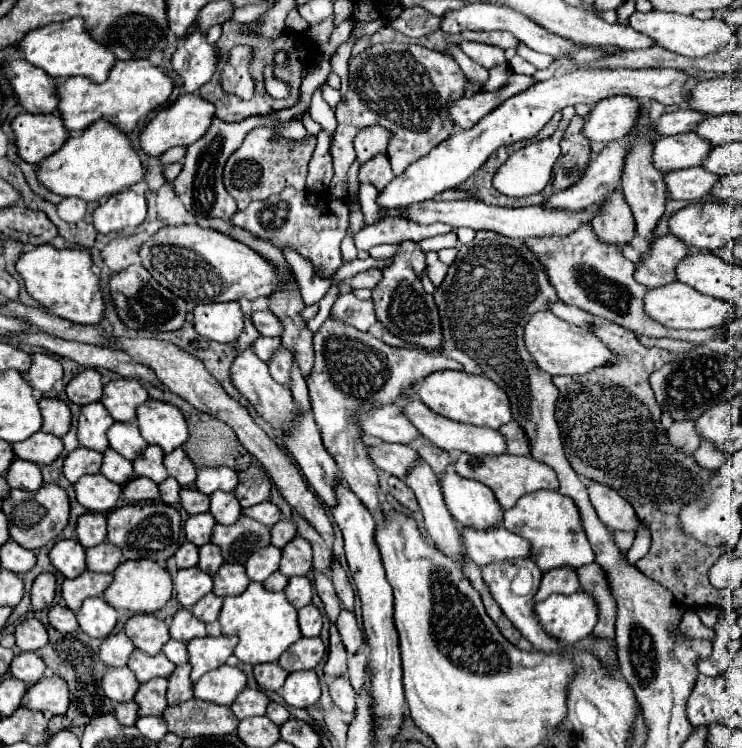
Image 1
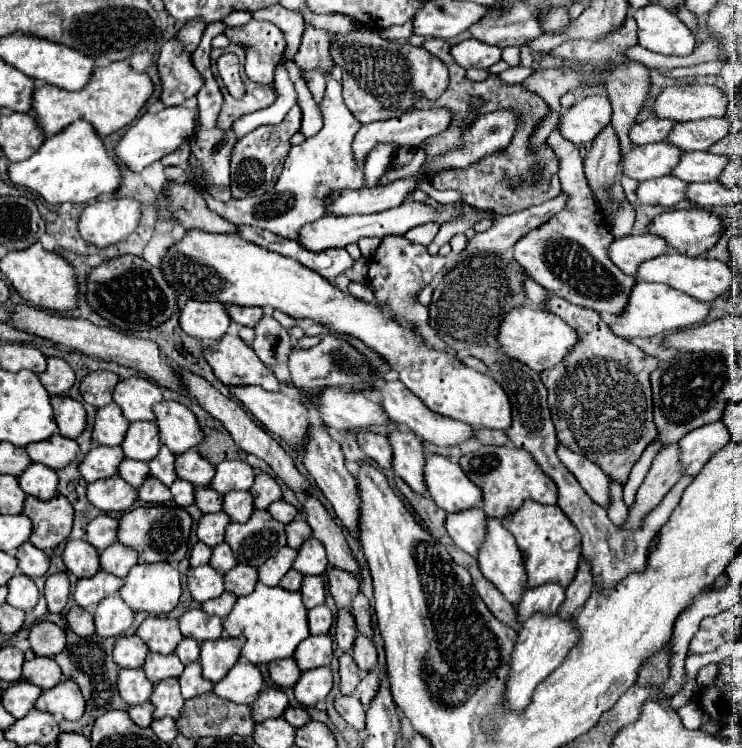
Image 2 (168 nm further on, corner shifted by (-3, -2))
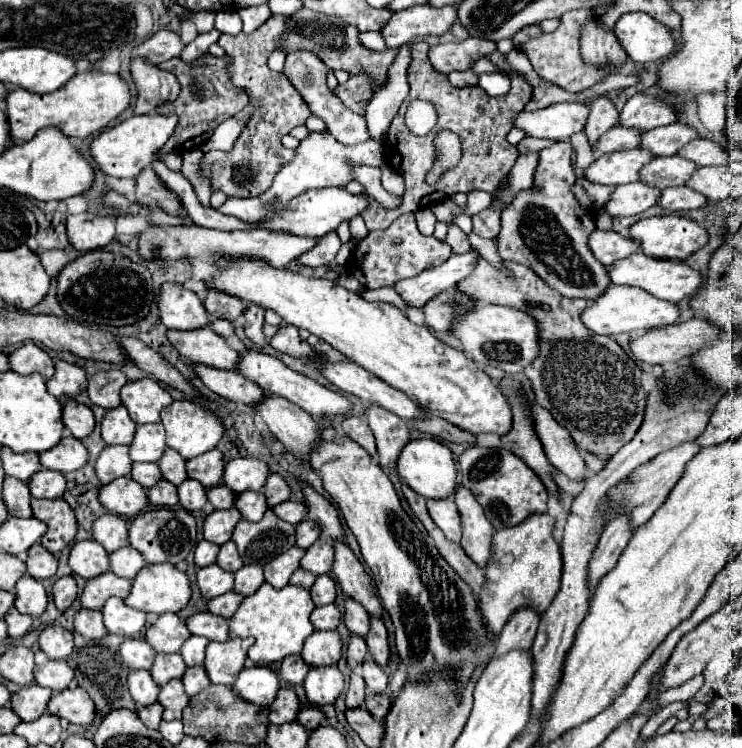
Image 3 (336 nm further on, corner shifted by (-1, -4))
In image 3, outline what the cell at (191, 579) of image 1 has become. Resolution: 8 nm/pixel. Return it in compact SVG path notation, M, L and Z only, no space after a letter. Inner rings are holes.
M215 564L205 566L197 572L197 586L201 590L201 596L211 600L211 598L217 598L233 588L233 574L221 570Z

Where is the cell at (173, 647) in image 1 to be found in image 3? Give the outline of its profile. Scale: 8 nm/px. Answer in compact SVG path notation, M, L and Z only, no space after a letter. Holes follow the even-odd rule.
M191 636L189 640L185 640L185 644L181 646L181 656L185 660L187 666L201 666L203 658L205 658L205 646L209 644L207 638L201 636Z

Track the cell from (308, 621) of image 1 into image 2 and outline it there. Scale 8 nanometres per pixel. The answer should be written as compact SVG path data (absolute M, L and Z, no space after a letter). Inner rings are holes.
M321 604L321 606L309 610L309 630L311 630L311 634L327 634L331 624L333 624L333 614L331 614L329 606Z

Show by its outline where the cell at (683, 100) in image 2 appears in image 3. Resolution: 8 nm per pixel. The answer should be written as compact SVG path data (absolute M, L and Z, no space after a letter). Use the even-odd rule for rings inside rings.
M635 94L633 98L627 100L619 118L621 118L621 126L653 130L653 128L677 122L677 116L679 112L673 104L665 104L657 96Z

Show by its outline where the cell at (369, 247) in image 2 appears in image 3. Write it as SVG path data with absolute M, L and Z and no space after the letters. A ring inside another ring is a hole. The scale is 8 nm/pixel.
M353 218L353 222L349 222L349 226L351 226L351 236L355 242L361 242L365 238L365 234L369 234L363 218Z

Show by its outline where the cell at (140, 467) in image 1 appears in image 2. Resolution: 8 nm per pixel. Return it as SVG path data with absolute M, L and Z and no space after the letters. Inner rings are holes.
M161 446L159 454L149 462L149 468L151 468L151 476L159 478L165 486L171 486L175 480L177 480L177 474L175 474L175 454L169 452L167 446Z

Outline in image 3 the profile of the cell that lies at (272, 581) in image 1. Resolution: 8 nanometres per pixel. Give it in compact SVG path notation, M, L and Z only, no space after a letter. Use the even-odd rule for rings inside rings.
M297 568L297 570L293 572L291 580L289 580L289 584L293 584L293 586L301 586L301 588L311 588L313 582L315 582L315 574L311 574L311 572L303 570L303 568Z

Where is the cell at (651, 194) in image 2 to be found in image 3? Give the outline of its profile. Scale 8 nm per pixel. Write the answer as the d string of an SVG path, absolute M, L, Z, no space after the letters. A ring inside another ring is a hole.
M635 182L629 186L617 186L605 208L611 216L635 216L655 206L659 196L661 190L643 182Z

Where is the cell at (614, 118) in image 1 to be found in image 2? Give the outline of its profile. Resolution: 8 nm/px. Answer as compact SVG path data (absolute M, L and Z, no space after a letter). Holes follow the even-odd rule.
M587 96L575 102L561 116L557 130L573 144L591 142L611 122L611 102L607 96Z

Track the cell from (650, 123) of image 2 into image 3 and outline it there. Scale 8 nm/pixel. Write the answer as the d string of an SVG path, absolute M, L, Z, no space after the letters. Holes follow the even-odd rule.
M613 126L613 130L605 132L599 142L593 146L597 154L609 154L617 150L627 150L627 148L639 148L641 146L641 130L637 128L625 128L625 126Z

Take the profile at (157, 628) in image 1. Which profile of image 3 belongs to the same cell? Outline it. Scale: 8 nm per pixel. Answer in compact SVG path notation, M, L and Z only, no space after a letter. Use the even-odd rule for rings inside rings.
M161 614L155 624L151 624L145 632L145 640L153 646L155 652L173 654L179 652L181 644L189 638L189 630L177 614Z

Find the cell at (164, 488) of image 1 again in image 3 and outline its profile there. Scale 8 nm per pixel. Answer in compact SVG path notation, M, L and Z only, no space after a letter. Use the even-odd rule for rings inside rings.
M187 478L183 484L177 486L177 492L179 492L179 504L181 504L185 510L189 510L189 512L201 510L201 508L205 506L205 502L207 502L207 498L205 498L205 488L203 488L199 482L189 480L189 478Z

